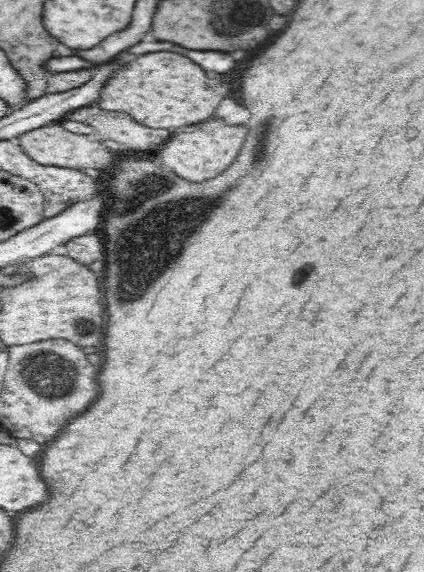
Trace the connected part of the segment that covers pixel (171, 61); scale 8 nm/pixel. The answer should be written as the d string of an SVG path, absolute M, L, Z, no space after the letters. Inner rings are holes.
M147 53L115 73L103 87L99 105L105 111L125 111L139 123L157 129L177 129L213 117L219 101L229 97L227 81L209 79L191 59L179 53Z

